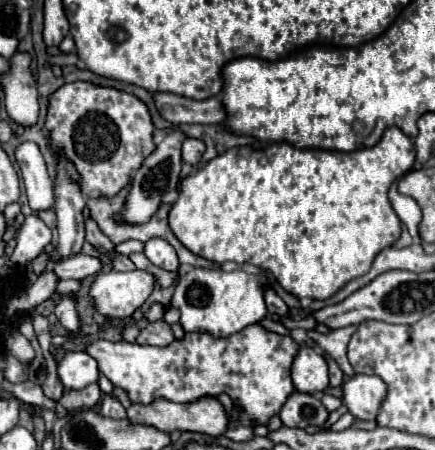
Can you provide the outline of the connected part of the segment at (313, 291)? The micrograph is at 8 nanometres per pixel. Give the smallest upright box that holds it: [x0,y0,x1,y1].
[169,126,415,300]

